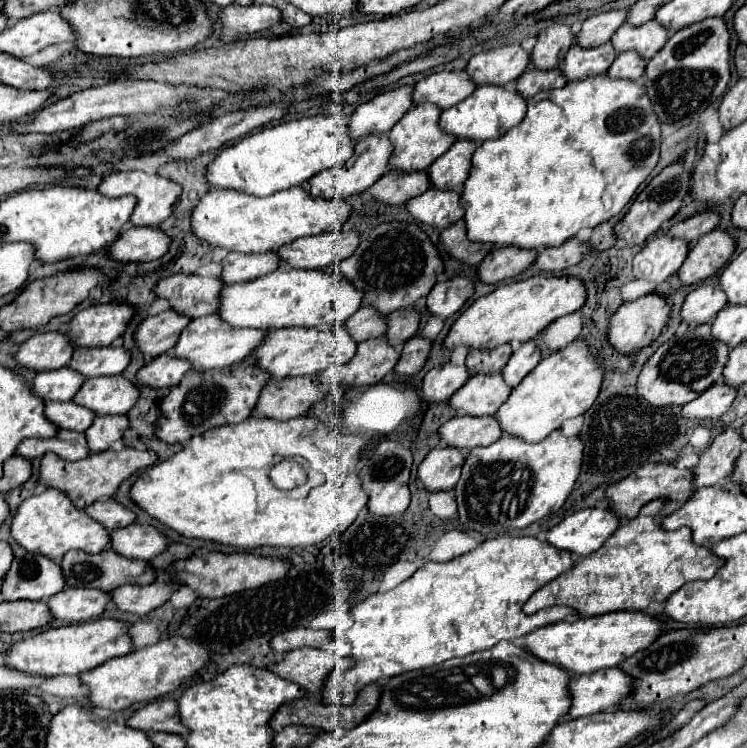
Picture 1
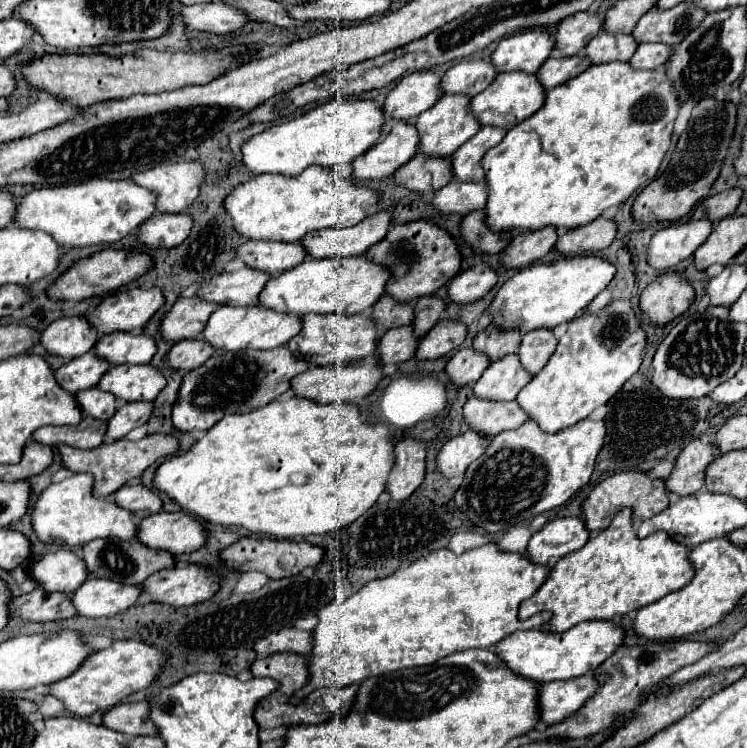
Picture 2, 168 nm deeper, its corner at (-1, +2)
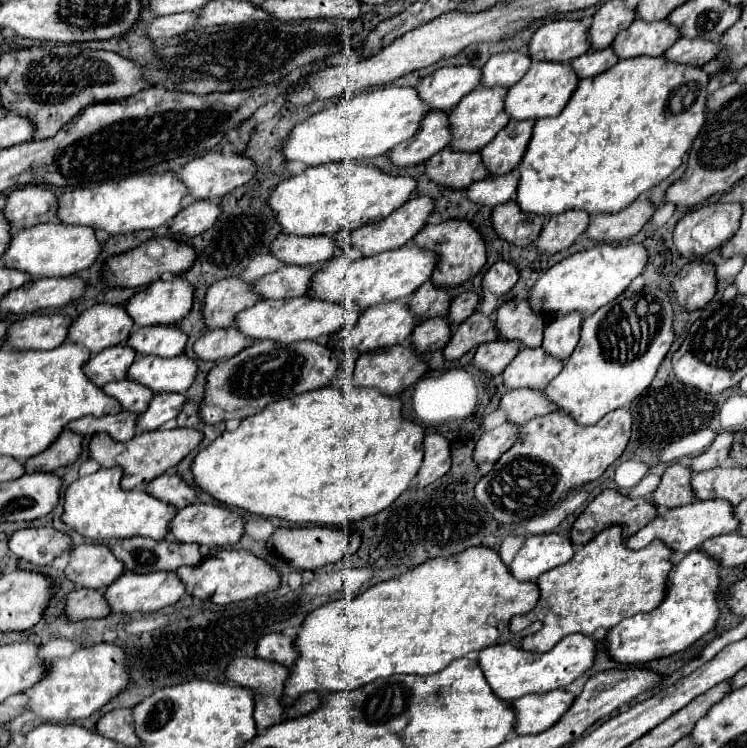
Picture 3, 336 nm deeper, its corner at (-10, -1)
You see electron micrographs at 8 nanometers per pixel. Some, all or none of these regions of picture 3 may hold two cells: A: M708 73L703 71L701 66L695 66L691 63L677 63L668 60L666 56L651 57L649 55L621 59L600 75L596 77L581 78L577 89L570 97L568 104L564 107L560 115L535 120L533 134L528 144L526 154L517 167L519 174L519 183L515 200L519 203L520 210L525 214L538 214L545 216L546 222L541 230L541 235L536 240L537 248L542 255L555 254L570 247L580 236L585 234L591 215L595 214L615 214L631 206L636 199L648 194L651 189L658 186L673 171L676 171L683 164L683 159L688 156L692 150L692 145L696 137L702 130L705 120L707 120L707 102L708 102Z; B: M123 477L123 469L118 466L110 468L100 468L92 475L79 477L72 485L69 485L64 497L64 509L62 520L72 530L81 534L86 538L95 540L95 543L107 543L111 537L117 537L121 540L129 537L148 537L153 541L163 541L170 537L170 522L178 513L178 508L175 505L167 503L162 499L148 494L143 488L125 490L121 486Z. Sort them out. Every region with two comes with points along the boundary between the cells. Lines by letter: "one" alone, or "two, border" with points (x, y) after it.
A: two, border (590, 215), (585, 210), (571, 209), (546, 217)
B: one

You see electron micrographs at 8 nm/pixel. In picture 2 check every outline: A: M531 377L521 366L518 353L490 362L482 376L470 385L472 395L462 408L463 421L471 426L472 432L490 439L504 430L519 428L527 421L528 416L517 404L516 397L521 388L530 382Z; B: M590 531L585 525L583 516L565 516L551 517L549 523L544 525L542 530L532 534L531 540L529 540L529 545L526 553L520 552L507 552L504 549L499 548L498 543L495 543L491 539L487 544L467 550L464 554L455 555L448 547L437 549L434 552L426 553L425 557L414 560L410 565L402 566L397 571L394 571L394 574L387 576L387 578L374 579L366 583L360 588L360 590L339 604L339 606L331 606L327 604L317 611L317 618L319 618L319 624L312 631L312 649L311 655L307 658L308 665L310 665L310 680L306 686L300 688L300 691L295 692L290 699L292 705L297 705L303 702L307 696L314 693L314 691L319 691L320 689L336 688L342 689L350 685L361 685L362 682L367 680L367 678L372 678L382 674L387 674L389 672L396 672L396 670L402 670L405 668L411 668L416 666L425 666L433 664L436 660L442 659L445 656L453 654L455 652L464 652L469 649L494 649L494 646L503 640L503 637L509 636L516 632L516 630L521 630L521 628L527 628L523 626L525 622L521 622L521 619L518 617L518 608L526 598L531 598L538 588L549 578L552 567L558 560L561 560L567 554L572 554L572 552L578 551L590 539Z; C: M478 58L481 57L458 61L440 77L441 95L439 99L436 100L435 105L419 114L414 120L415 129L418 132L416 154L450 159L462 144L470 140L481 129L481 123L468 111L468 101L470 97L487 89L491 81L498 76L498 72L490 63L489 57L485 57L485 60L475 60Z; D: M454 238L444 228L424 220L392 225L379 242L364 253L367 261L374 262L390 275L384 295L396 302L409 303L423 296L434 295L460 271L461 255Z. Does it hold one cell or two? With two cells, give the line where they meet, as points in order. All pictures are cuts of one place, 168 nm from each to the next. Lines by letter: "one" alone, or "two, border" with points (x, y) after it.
A: two, border (471, 396), (474, 395), (494, 402), (515, 401)
B: two, border (526, 552), (535, 561), (551, 567)
C: two, border (441, 94), (463, 94), (469, 97)
D: one

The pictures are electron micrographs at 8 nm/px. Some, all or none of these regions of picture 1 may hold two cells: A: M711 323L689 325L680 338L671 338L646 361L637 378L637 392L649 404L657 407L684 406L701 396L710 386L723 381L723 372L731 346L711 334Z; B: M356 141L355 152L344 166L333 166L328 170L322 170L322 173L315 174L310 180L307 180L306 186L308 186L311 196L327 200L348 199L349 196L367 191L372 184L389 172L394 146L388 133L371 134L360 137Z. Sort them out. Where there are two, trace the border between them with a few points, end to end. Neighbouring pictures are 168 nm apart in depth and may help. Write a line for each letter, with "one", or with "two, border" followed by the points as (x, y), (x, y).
A: one
B: one

